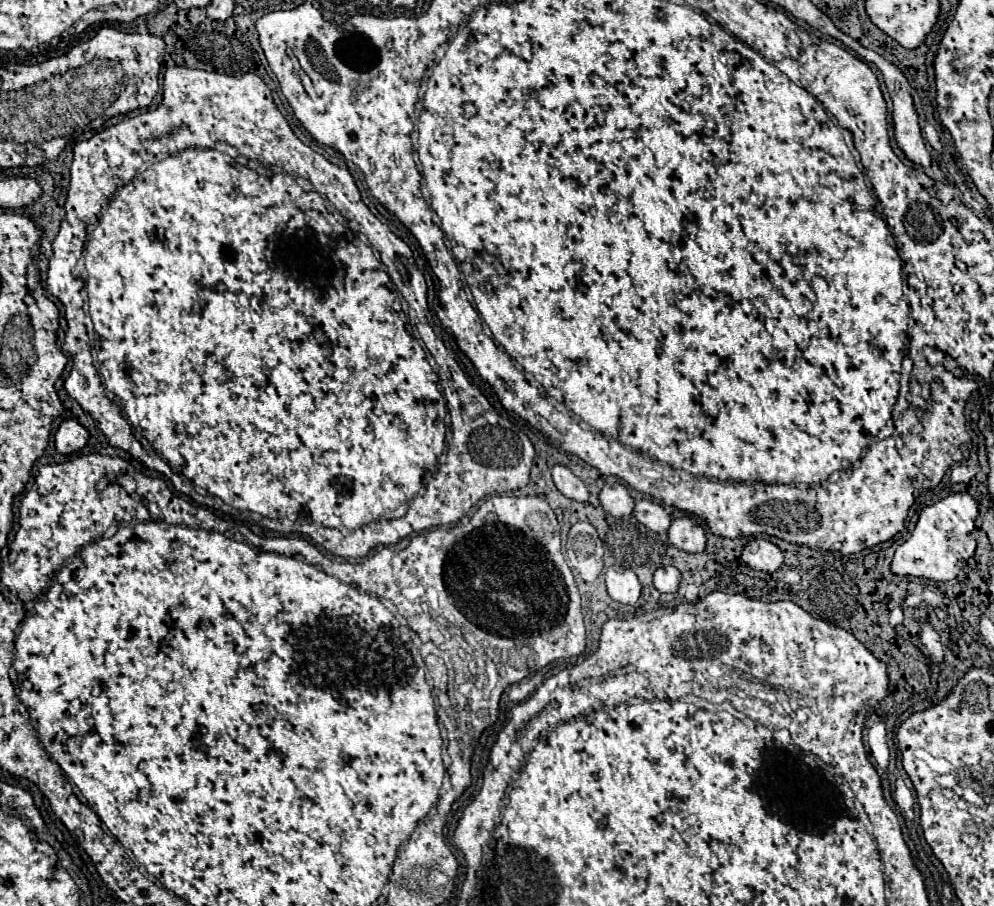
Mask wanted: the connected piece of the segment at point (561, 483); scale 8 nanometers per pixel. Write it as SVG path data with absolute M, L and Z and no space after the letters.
M556 465L556 467L552 469L552 479L554 479L556 489L558 489L564 497L568 497L568 499L572 499L572 501L580 501L580 503L584 503L584 501L588 499L588 489L586 489L586 485L584 485L570 469L566 469L564 465Z

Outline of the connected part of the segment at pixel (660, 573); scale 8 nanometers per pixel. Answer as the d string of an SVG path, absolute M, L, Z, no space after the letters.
M666 565L654 571L654 587L660 593L674 593L678 589L678 583L680 583L680 571L676 567Z

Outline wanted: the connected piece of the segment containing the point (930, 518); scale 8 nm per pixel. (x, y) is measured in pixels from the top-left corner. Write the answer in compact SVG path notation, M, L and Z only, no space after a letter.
M952 493L946 499L924 507L914 533L896 549L892 557L892 573L906 577L924 577L932 581L954 579L976 551L976 541L972 537L976 517L978 503L968 493Z

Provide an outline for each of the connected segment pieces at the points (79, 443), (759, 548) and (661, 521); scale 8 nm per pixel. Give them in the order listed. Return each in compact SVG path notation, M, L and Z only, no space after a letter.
M74 419L64 421L56 435L54 435L54 443L56 443L56 451L60 455L72 455L78 453L88 441L88 431Z
M756 537L746 543L746 547L742 551L742 561L746 565L750 565L752 569L774 573L784 563L784 555L774 543L766 541L762 537Z
M640 499L636 503L634 517L654 533L666 533L670 527L670 515L662 509L662 505L648 499Z

